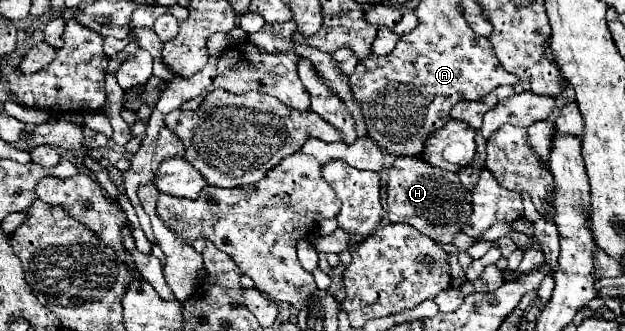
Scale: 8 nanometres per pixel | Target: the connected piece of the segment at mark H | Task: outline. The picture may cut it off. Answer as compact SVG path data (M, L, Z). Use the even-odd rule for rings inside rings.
M397 157L395 167L389 169L389 183L387 183L387 213L393 223L407 223L431 237L439 243L453 243L455 235L463 231L465 219L471 215L471 191L463 187L457 173L445 171L441 167L433 167L419 157Z

